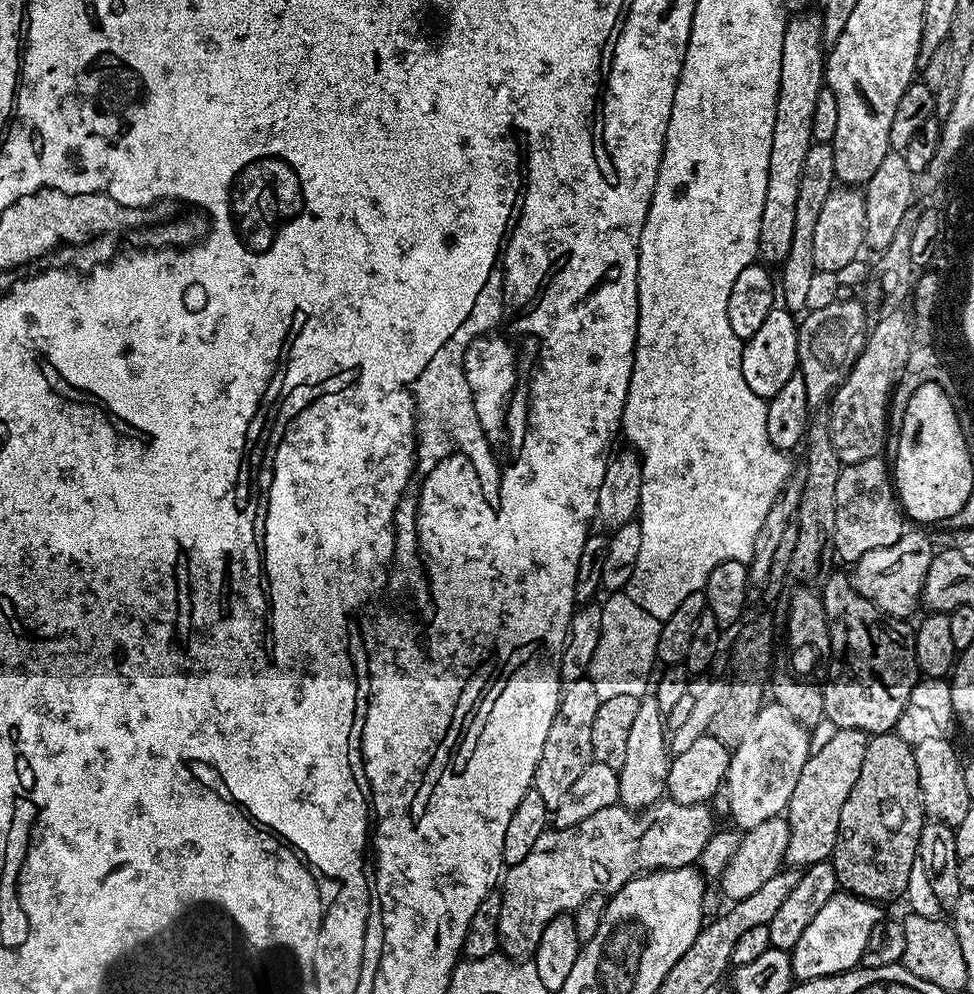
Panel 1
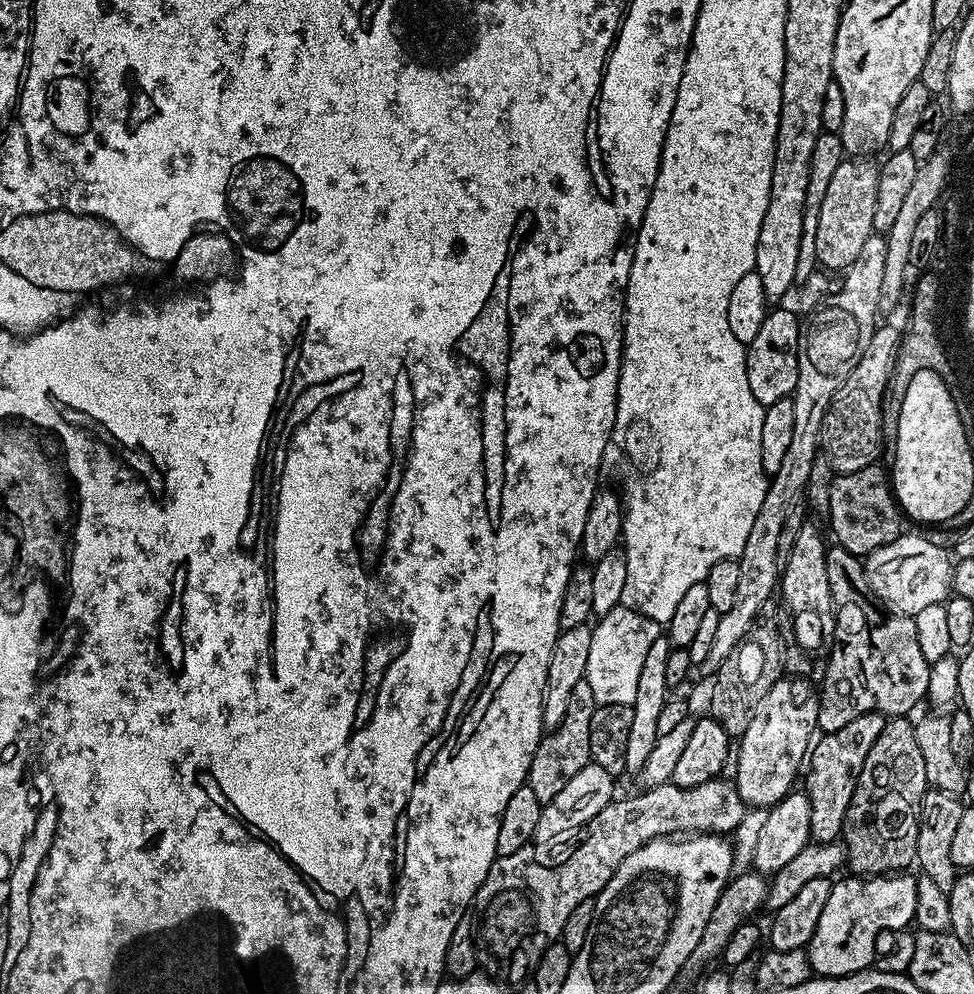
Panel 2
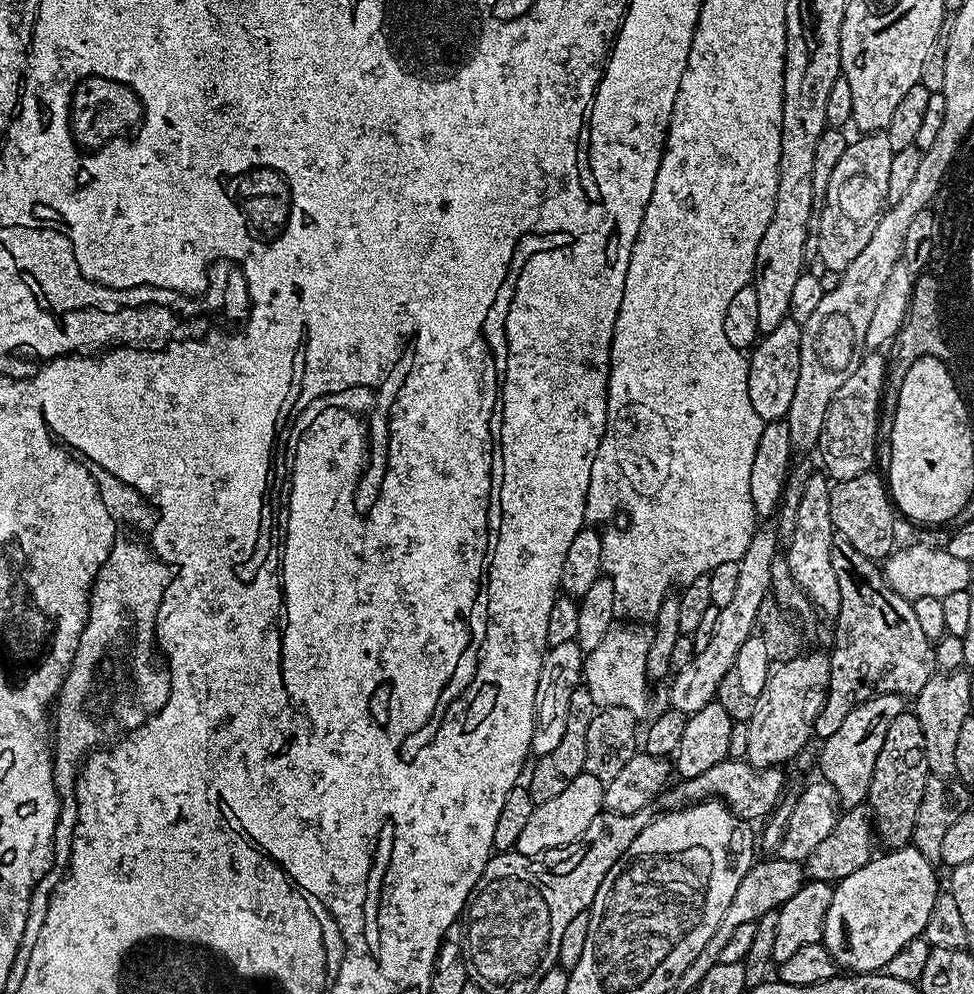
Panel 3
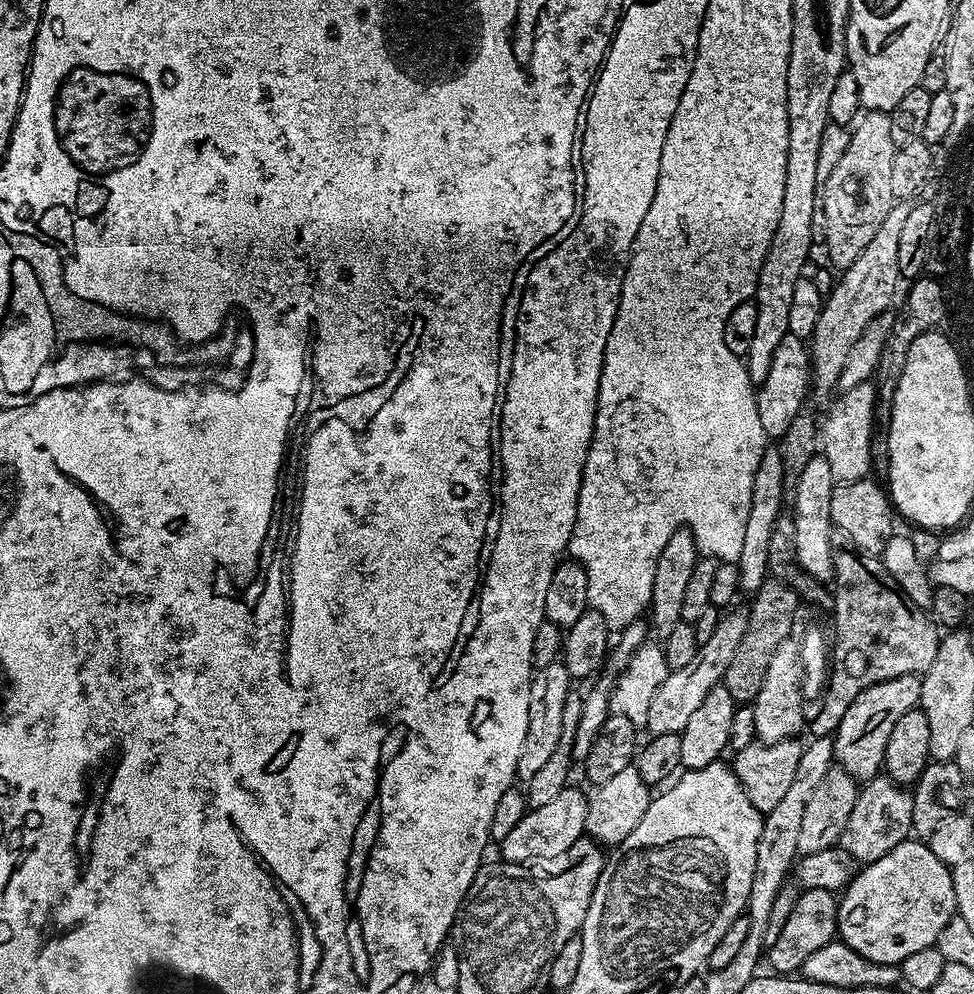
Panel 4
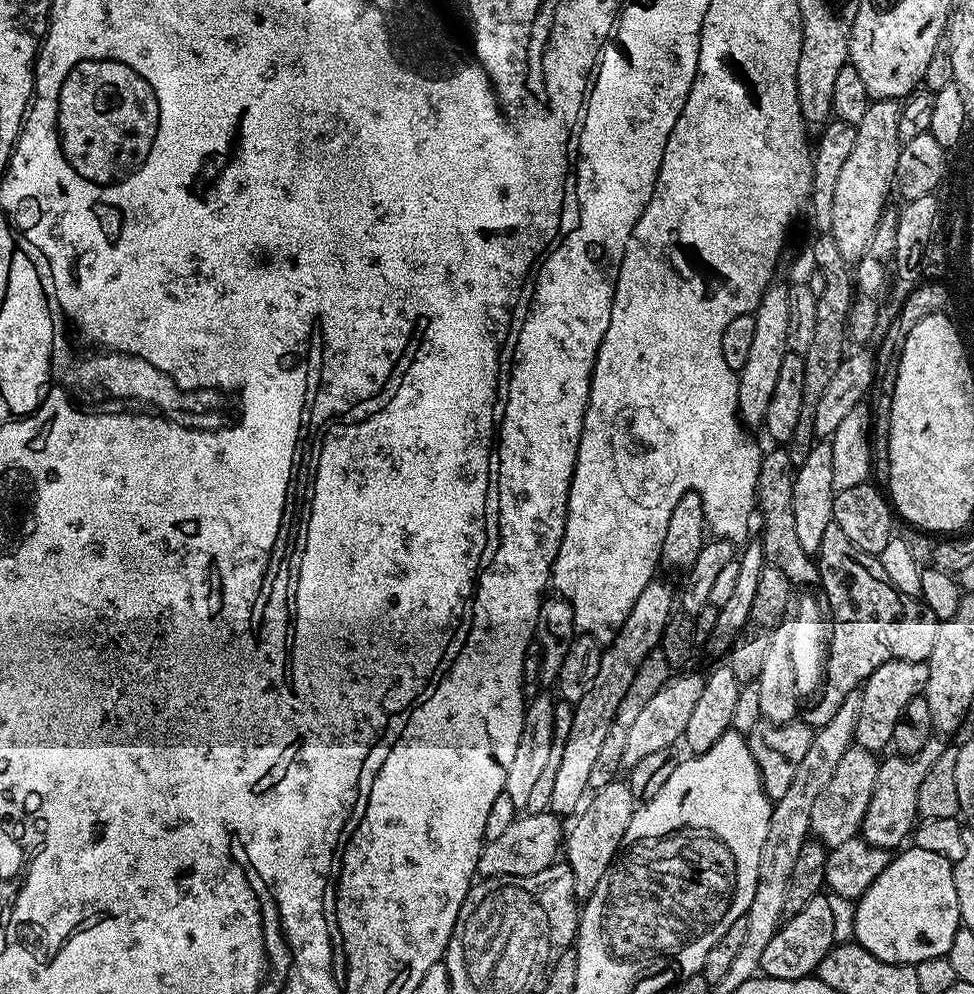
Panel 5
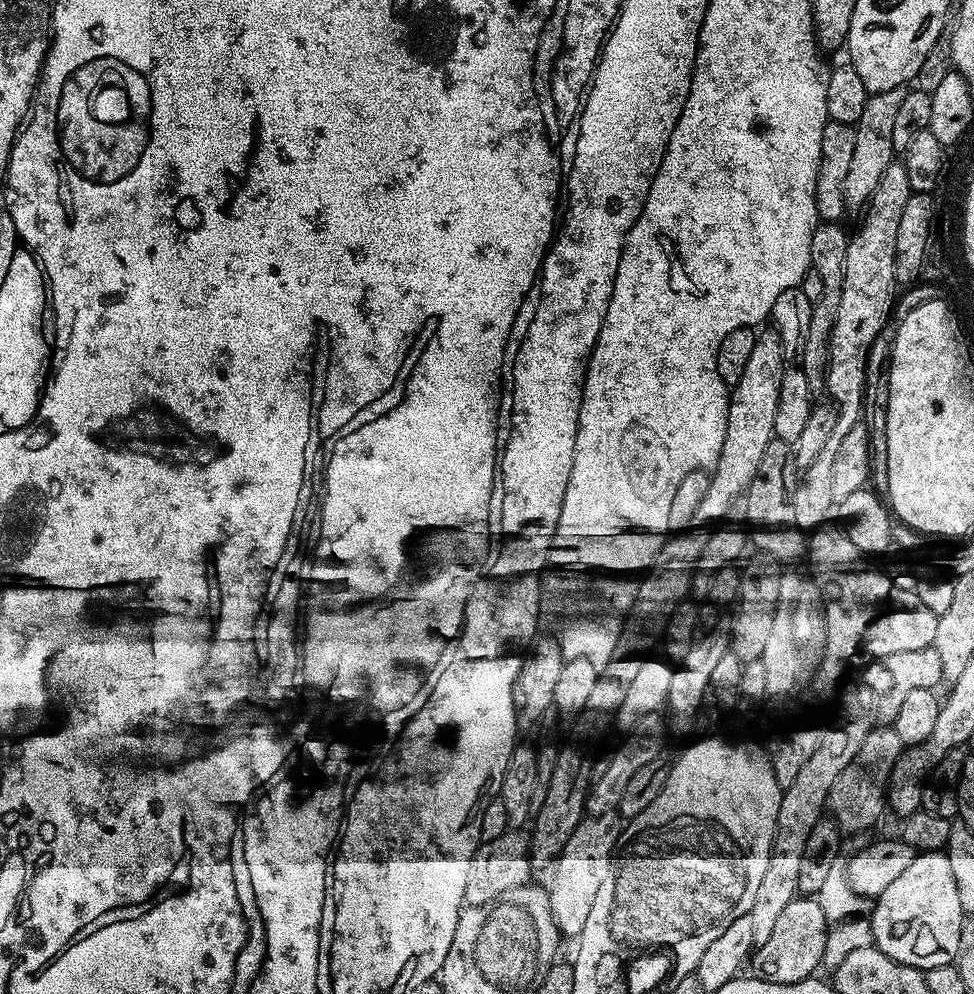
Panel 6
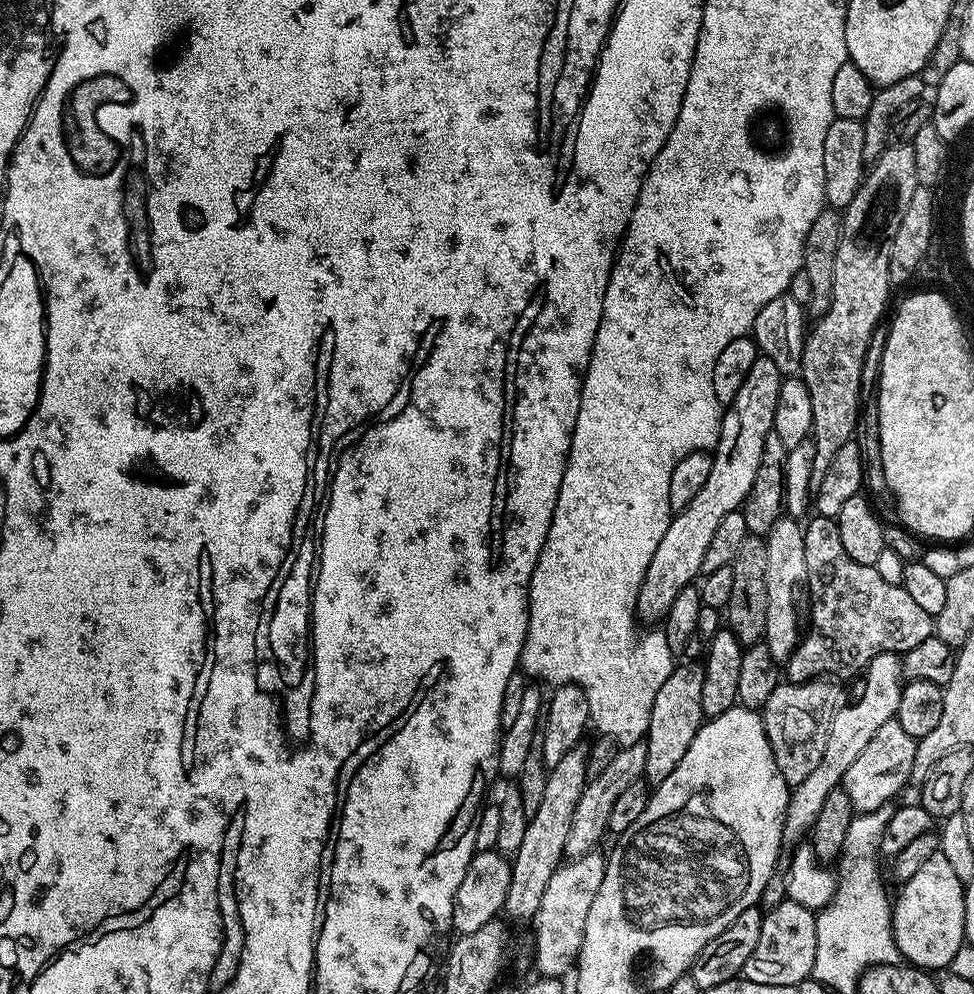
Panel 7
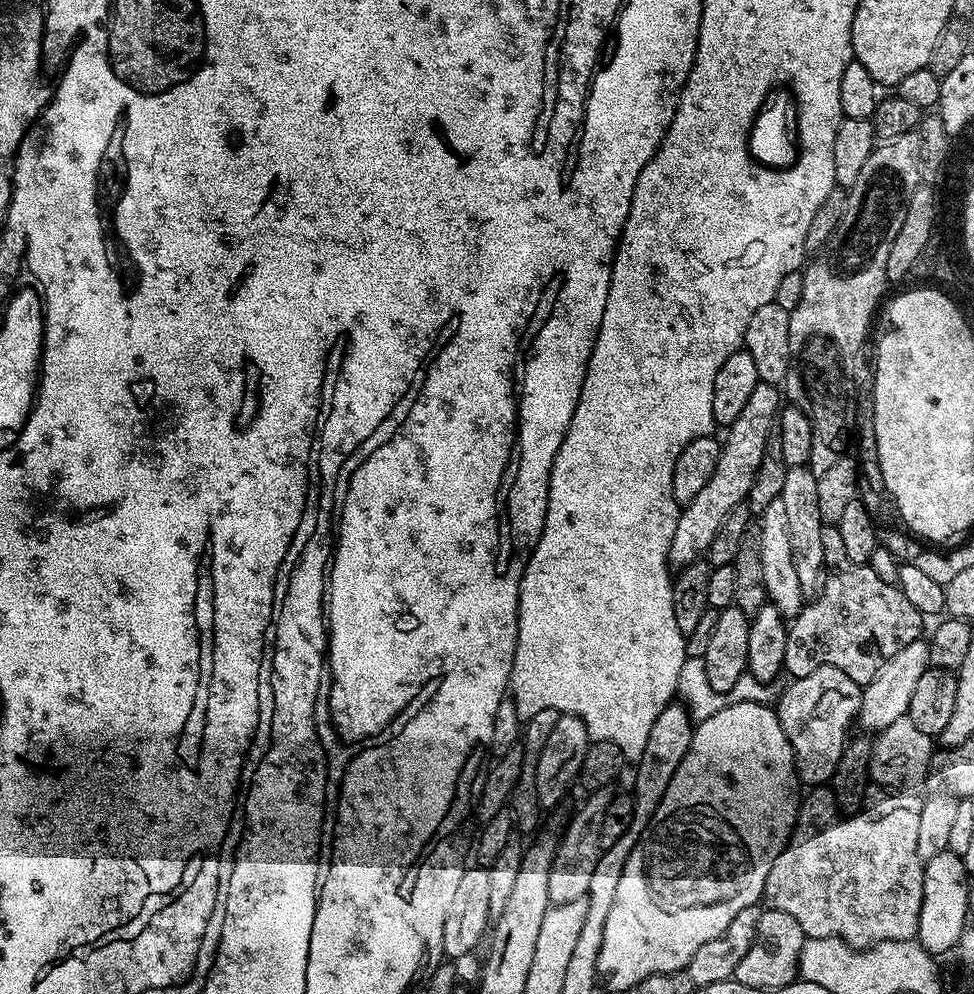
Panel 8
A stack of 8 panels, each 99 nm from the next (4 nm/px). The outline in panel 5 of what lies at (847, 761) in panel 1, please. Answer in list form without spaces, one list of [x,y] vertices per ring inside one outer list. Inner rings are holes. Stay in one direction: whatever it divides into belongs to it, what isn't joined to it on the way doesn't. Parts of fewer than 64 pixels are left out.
[[[891,660],[878,666],[878,670],[874,670],[874,674],[870,674],[859,689],[860,709],[852,734],[855,747],[865,748],[873,754],[883,753],[883,748],[887,749],[891,745],[894,722],[898,722],[898,714],[902,714],[910,698],[923,693],[927,681],[928,666],[924,662]]]

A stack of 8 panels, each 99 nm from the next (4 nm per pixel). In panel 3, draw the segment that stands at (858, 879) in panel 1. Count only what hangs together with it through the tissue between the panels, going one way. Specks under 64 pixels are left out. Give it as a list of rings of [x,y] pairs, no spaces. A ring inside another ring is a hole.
[[[905,710],[890,722],[890,730],[886,730],[886,742],[882,742],[882,750],[878,750],[878,762],[874,762],[874,778],[870,778],[867,807],[874,821],[874,832],[889,849],[905,847],[912,839],[914,818],[918,814],[918,802],[922,802],[924,787],[930,773],[926,762],[926,738],[922,738],[922,722],[918,722],[915,711]]]

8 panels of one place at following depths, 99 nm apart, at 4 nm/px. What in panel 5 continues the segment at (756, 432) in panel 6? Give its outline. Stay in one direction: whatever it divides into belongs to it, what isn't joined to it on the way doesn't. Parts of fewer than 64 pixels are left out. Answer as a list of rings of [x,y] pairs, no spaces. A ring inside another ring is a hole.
[[[773,282],[762,294],[760,305],[754,313],[754,338],[746,366],[739,372],[738,410],[741,421],[749,429],[759,429],[764,422],[766,410],[770,407],[770,398],[774,398],[774,386],[778,383],[778,373],[782,371],[782,358],[789,352],[786,346],[786,334],[790,331],[789,285]]]

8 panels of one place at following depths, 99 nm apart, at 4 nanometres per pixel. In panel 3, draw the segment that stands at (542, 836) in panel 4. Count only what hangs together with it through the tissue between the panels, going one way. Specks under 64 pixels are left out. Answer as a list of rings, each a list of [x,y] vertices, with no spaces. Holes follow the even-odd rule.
[[[583,771],[578,778],[574,778],[574,782],[570,782],[570,786],[566,786],[566,790],[550,798],[550,802],[535,805],[522,834],[518,834],[515,851],[521,852],[524,856],[536,858],[544,854],[540,852],[548,852],[551,848],[567,849],[575,845],[586,830],[586,826],[594,822],[599,812],[605,811],[604,786],[604,782]]]

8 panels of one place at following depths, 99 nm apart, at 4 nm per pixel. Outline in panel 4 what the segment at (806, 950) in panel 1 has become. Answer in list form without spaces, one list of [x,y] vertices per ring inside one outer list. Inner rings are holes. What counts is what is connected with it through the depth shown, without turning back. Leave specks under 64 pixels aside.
[[[916,838],[903,840],[898,846],[894,846],[894,850],[890,850],[890,854],[882,854],[882,858],[872,864],[863,865],[847,888],[843,889],[838,900],[836,919],[839,939],[846,946],[850,946],[850,950],[858,950],[858,954],[862,954],[862,958],[870,962],[897,966],[910,958],[910,954],[933,947],[946,922],[950,922],[950,918],[957,915],[952,874],[953,869],[949,865],[934,858],[927,843]]]

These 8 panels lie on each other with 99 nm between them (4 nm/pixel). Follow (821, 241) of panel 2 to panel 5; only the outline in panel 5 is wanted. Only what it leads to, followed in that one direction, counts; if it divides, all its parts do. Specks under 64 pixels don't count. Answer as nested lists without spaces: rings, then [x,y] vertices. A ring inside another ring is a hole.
[[[872,100],[869,103],[862,122],[855,124],[854,147],[838,173],[838,182],[834,182],[834,207],[830,210],[831,235],[849,266],[871,253],[874,230],[878,230],[878,222],[889,207],[888,195],[894,192],[902,143],[898,138],[899,113],[899,100]]]

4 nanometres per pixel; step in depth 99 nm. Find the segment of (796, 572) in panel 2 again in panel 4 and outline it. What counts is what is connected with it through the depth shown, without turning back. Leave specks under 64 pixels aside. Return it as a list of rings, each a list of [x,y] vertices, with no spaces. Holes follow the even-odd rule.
[[[822,454],[810,458],[810,462],[803,468],[797,484],[797,498],[790,507],[790,515],[796,527],[798,545],[798,562],[806,574],[825,582],[835,581],[834,558],[832,557],[832,519],[830,518],[830,494],[834,494],[838,481],[834,478],[834,470],[830,470],[830,462]]]

